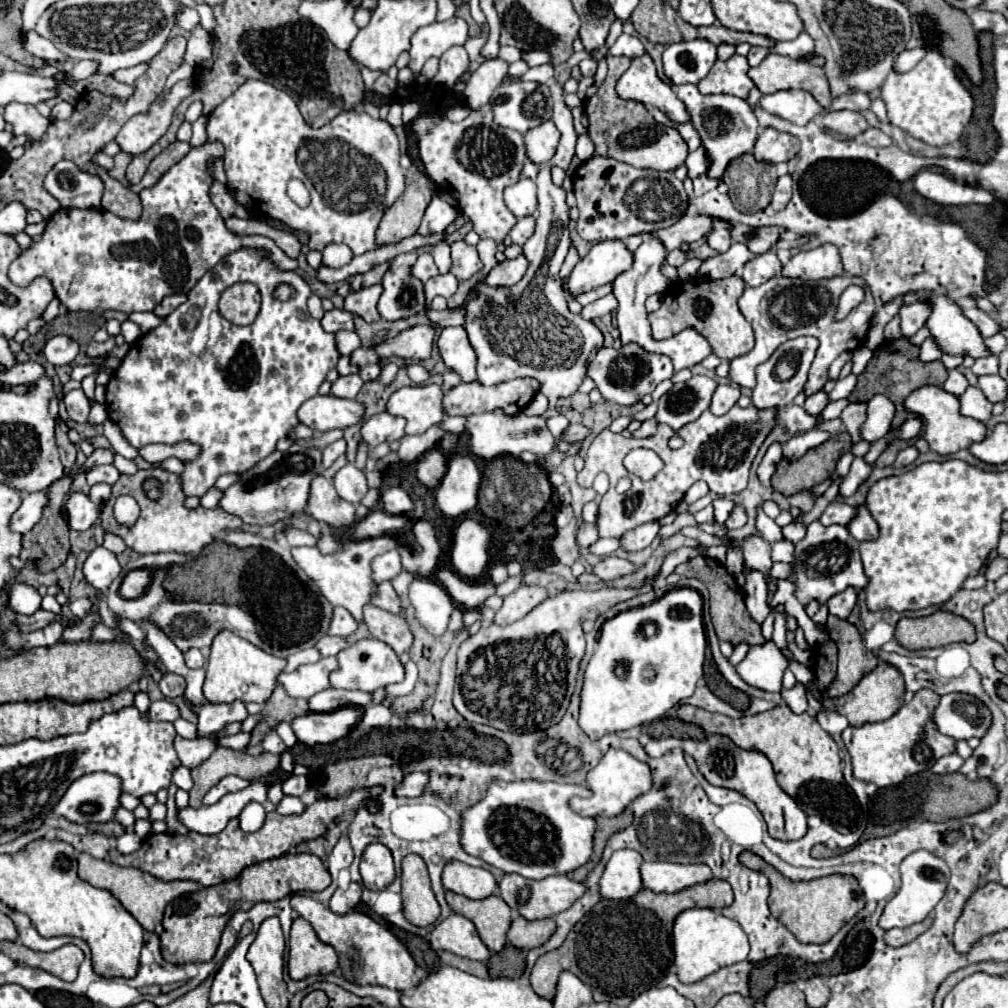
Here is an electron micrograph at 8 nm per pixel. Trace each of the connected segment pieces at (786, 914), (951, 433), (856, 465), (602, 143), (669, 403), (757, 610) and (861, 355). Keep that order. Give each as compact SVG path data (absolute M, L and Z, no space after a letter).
M741 852L739 862L751 870L763 872L769 878L771 884L771 896L769 896L769 910L771 914L787 926L787 930L803 944L825 944L829 942L843 924L847 924L859 910L865 906L863 892L857 884L857 880L849 874L831 874L825 878L815 878L809 882L793 882L779 874L771 864L767 864L763 858Z
M923 386L923 388L917 388L915 392L911 392L905 400L905 410L913 412L915 416L921 418L923 438L927 440L929 448L941 456L969 448L971 444L981 442L987 434L987 428L983 422L973 420L973 418L965 418L959 414L957 396L949 396L949 392L945 392L943 388L937 388L937 386Z
M855 458L849 474L839 484L839 496L843 496L843 498L853 496L857 492L857 488L869 478L869 474L871 474L871 466L863 458Z
M607 56L607 62L609 62L609 72L605 82L585 102L585 114L589 120L587 134L597 146L595 154L613 156L635 168L651 168L651 170L675 170L681 164L685 164L689 150L677 128L657 124L641 102L623 100L615 92L615 84L621 78L621 74L629 68L631 60L625 56Z
M693 376L687 382L675 384L671 392L659 398L659 410L655 420L671 426L673 430L683 428L685 424L697 420L711 402L717 384L709 376Z
M743 566L743 574L747 578L747 584L743 588L745 604L749 608L749 614L759 624L765 620L765 616L771 614L771 608L767 606L767 578L759 570L749 570Z
M861 346L861 348L857 348L857 350L853 350L853 356L851 356L851 362L853 362L853 374L855 376L859 376L863 370L865 370L865 366L867 366L867 362L871 360L871 356L873 356L873 352L867 348L867 346Z

